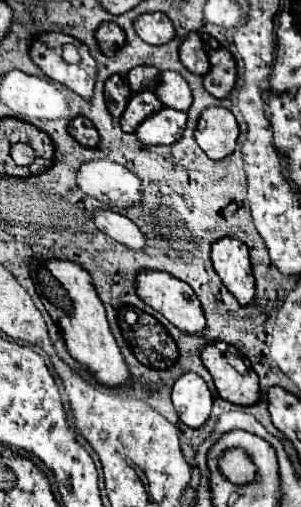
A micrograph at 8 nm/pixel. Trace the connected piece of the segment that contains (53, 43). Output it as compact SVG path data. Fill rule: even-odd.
M40 33L30 45L30 59L48 75L52 81L58 81L78 93L84 99L92 97L96 81L96 61L78 39L64 33ZM62 45L74 45L80 51L80 63L70 65L62 59Z

